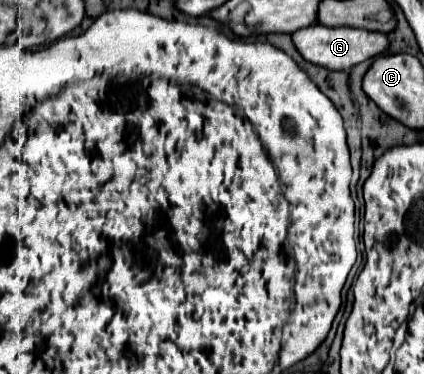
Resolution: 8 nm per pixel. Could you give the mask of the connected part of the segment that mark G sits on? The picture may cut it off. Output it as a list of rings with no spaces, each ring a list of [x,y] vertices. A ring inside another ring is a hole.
[[[309,25],[309,27],[297,29],[295,33],[291,33],[291,39],[295,49],[301,53],[305,61],[327,69],[337,69],[337,71],[347,71],[353,65],[383,53],[389,45],[383,33],[371,33],[371,31],[353,29],[353,27],[323,27],[323,25]]]

